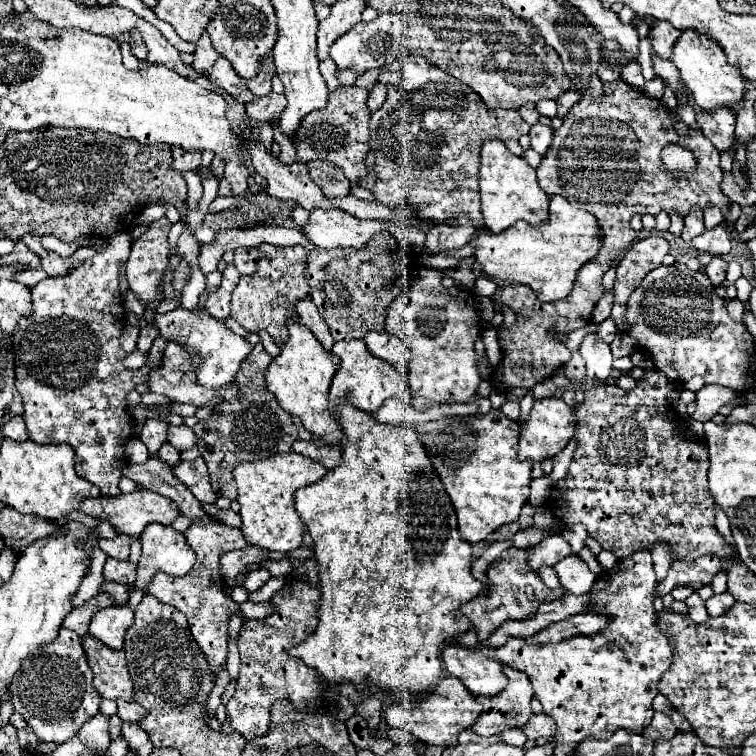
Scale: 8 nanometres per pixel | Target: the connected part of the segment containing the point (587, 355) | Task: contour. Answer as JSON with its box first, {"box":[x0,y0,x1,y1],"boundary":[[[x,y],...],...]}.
{"box":[581,334,611,380],"boundary":[[[597,334],[585,336],[585,340],[581,342],[581,356],[587,362],[587,376],[591,380],[605,380],[611,376],[611,348]]]}

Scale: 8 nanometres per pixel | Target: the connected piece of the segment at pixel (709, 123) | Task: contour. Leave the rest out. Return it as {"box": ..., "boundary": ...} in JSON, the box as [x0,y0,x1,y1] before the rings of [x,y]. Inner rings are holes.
{"box":[697,110,735,154],"boundary":[[[697,110],[697,126],[701,126],[703,134],[711,144],[723,154],[733,146],[733,130],[735,130],[735,114],[731,110],[715,110],[713,114]]]}

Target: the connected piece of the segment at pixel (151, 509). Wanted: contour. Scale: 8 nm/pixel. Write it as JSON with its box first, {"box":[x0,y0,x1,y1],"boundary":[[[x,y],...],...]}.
{"box":[79,490,179,536],"boundary":[[[137,490],[133,494],[121,494],[117,498],[103,498],[103,496],[97,496],[97,498],[87,498],[79,504],[79,510],[93,516],[93,518],[99,518],[103,522],[109,522],[119,534],[127,534],[127,536],[141,536],[143,528],[151,522],[159,522],[159,524],[171,524],[177,516],[179,516],[179,508],[169,500],[169,498],[163,498],[161,494],[155,494],[151,490]]]}

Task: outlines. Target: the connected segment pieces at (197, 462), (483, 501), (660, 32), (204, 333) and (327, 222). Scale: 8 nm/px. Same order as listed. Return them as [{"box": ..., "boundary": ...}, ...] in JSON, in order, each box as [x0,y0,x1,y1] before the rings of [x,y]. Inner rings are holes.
[{"box":[173,456,217,502],"boundary":[[[199,456],[195,460],[189,462],[179,462],[173,468],[173,474],[183,480],[183,484],[193,492],[193,496],[199,502],[215,502],[217,496],[209,484],[209,474],[207,474],[207,466],[205,460]]]},{"box":[417,410,533,544],"boundary":[[[491,410],[489,414],[423,422],[417,430],[451,496],[463,540],[469,540],[469,544],[483,542],[493,530],[519,518],[529,498],[533,464],[517,458],[519,424],[515,420],[509,420],[501,410]]]},{"box":[651,22,683,58],"boundary":[[[657,22],[655,26],[651,26],[651,32],[653,32],[653,48],[663,58],[671,56],[671,46],[675,46],[675,40],[679,40],[679,36],[683,34],[683,30],[677,30],[667,22]]]},{"box":[159,308,253,388],"boundary":[[[177,308],[177,310],[171,310],[167,314],[159,314],[159,330],[167,340],[181,342],[181,344],[185,344],[185,348],[189,352],[195,352],[195,354],[201,356],[203,364],[201,364],[199,374],[197,374],[199,384],[205,384],[205,386],[211,386],[211,388],[219,388],[219,386],[225,386],[227,382],[231,382],[231,378],[239,370],[241,360],[253,348],[243,336],[231,332],[227,328],[225,320],[213,318],[207,312],[207,308],[195,308],[191,312],[183,310],[183,308]]]},{"box":[301,210,381,248],"boundary":[[[315,210],[309,214],[301,232],[319,248],[361,248],[369,238],[381,232],[377,220],[359,220],[343,210]]]}]

